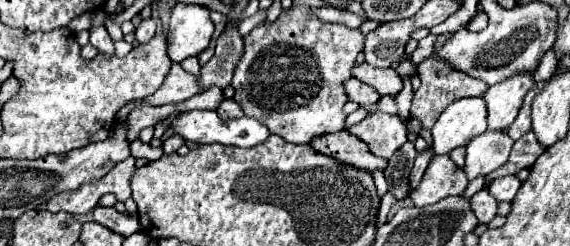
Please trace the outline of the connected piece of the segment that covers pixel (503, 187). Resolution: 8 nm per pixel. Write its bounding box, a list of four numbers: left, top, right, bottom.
[489,176,521,202]

